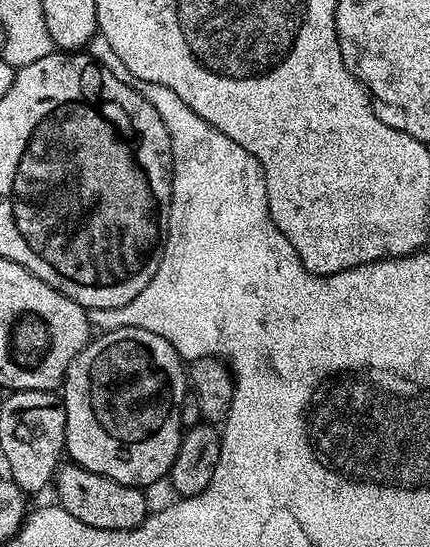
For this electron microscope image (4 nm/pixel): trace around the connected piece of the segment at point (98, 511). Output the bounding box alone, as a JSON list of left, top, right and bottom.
[54,464,148,530]

